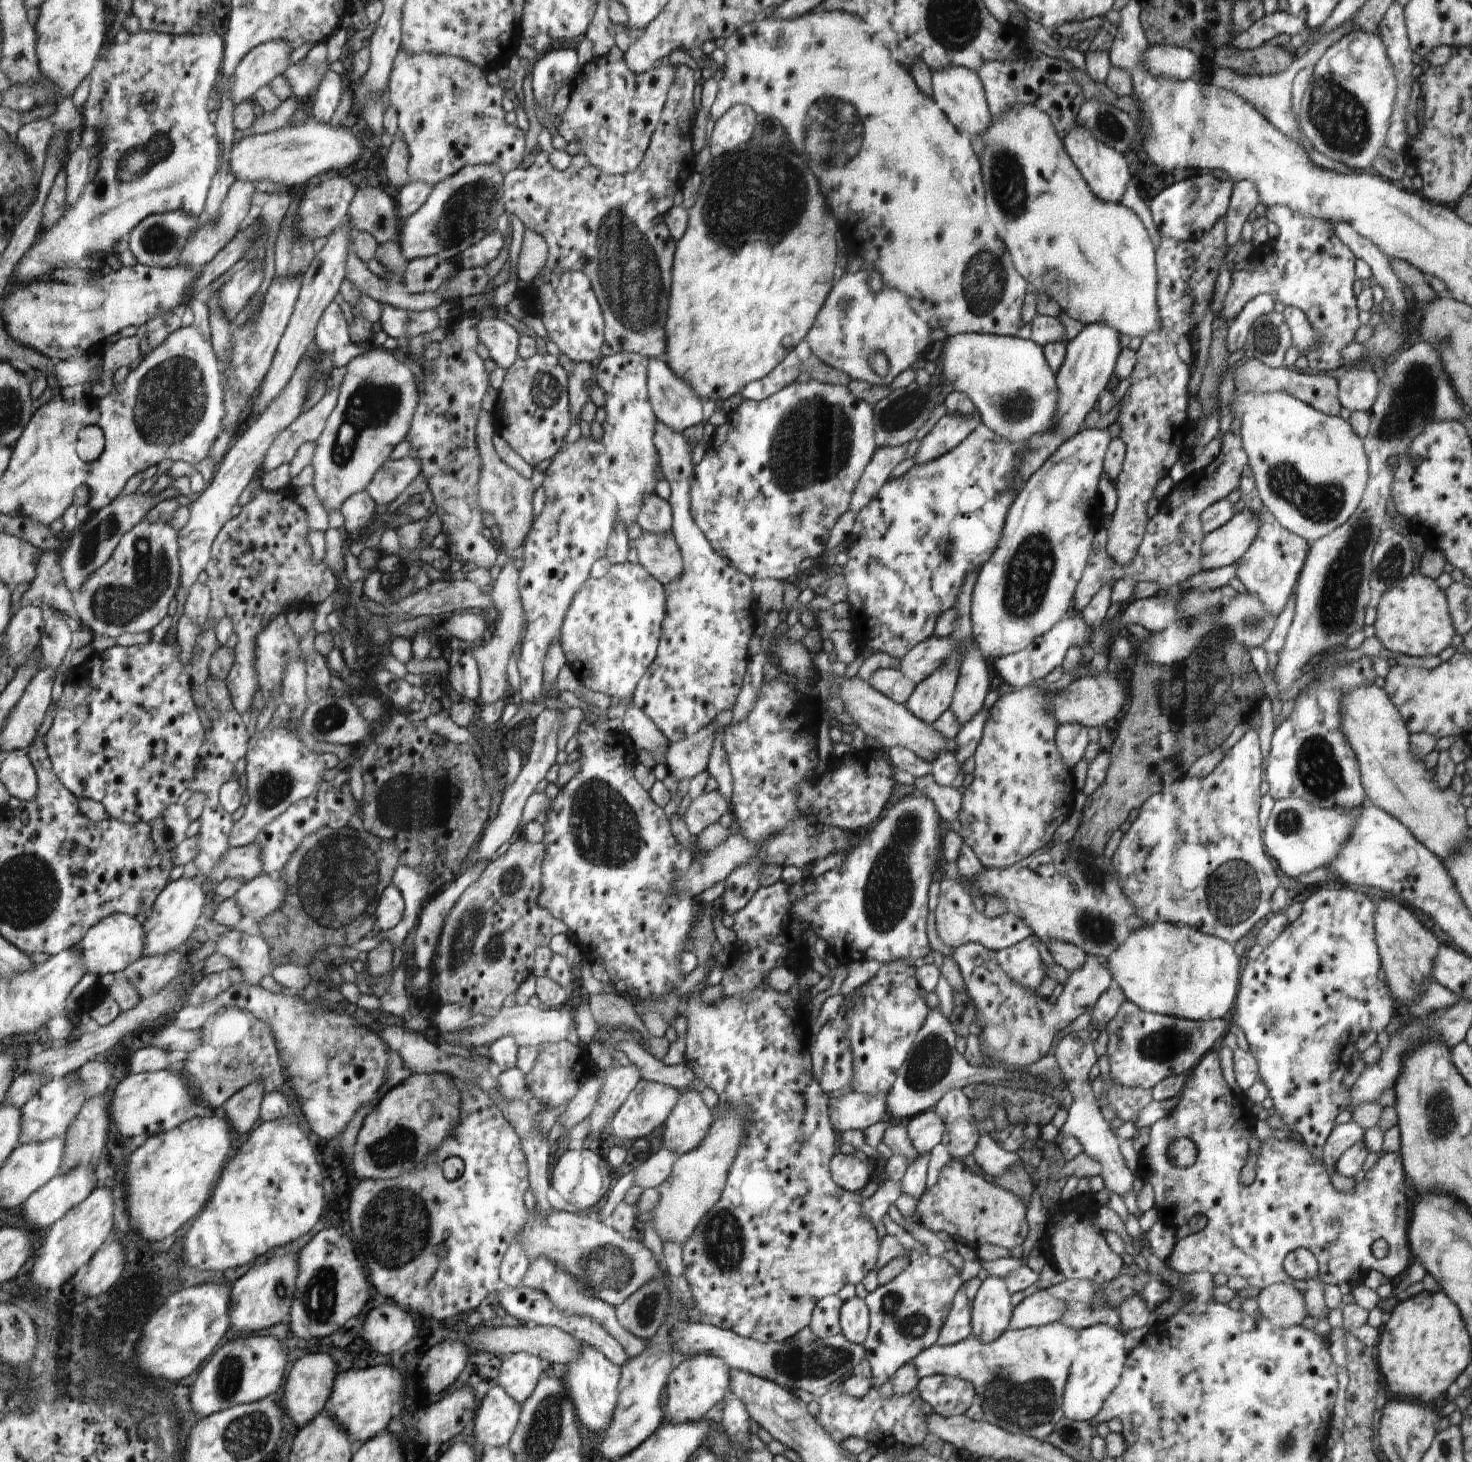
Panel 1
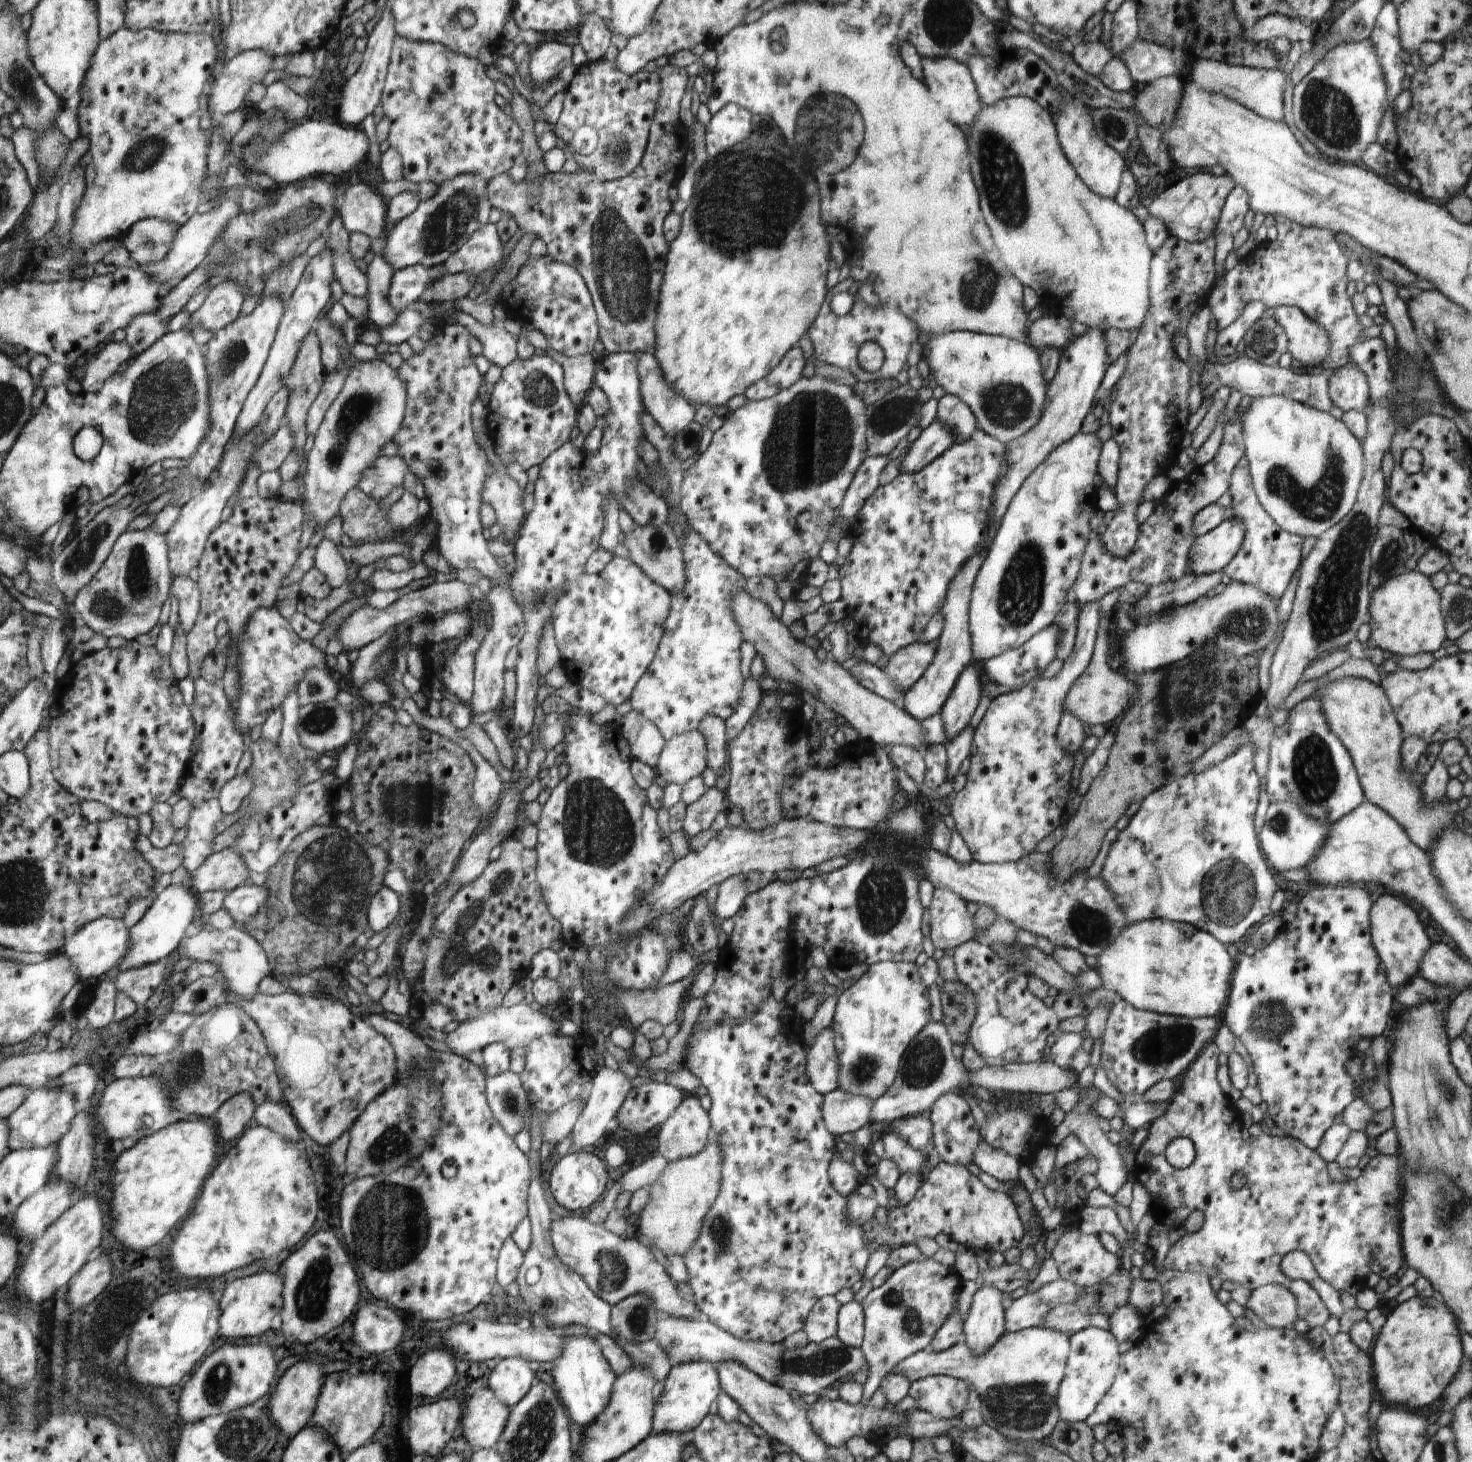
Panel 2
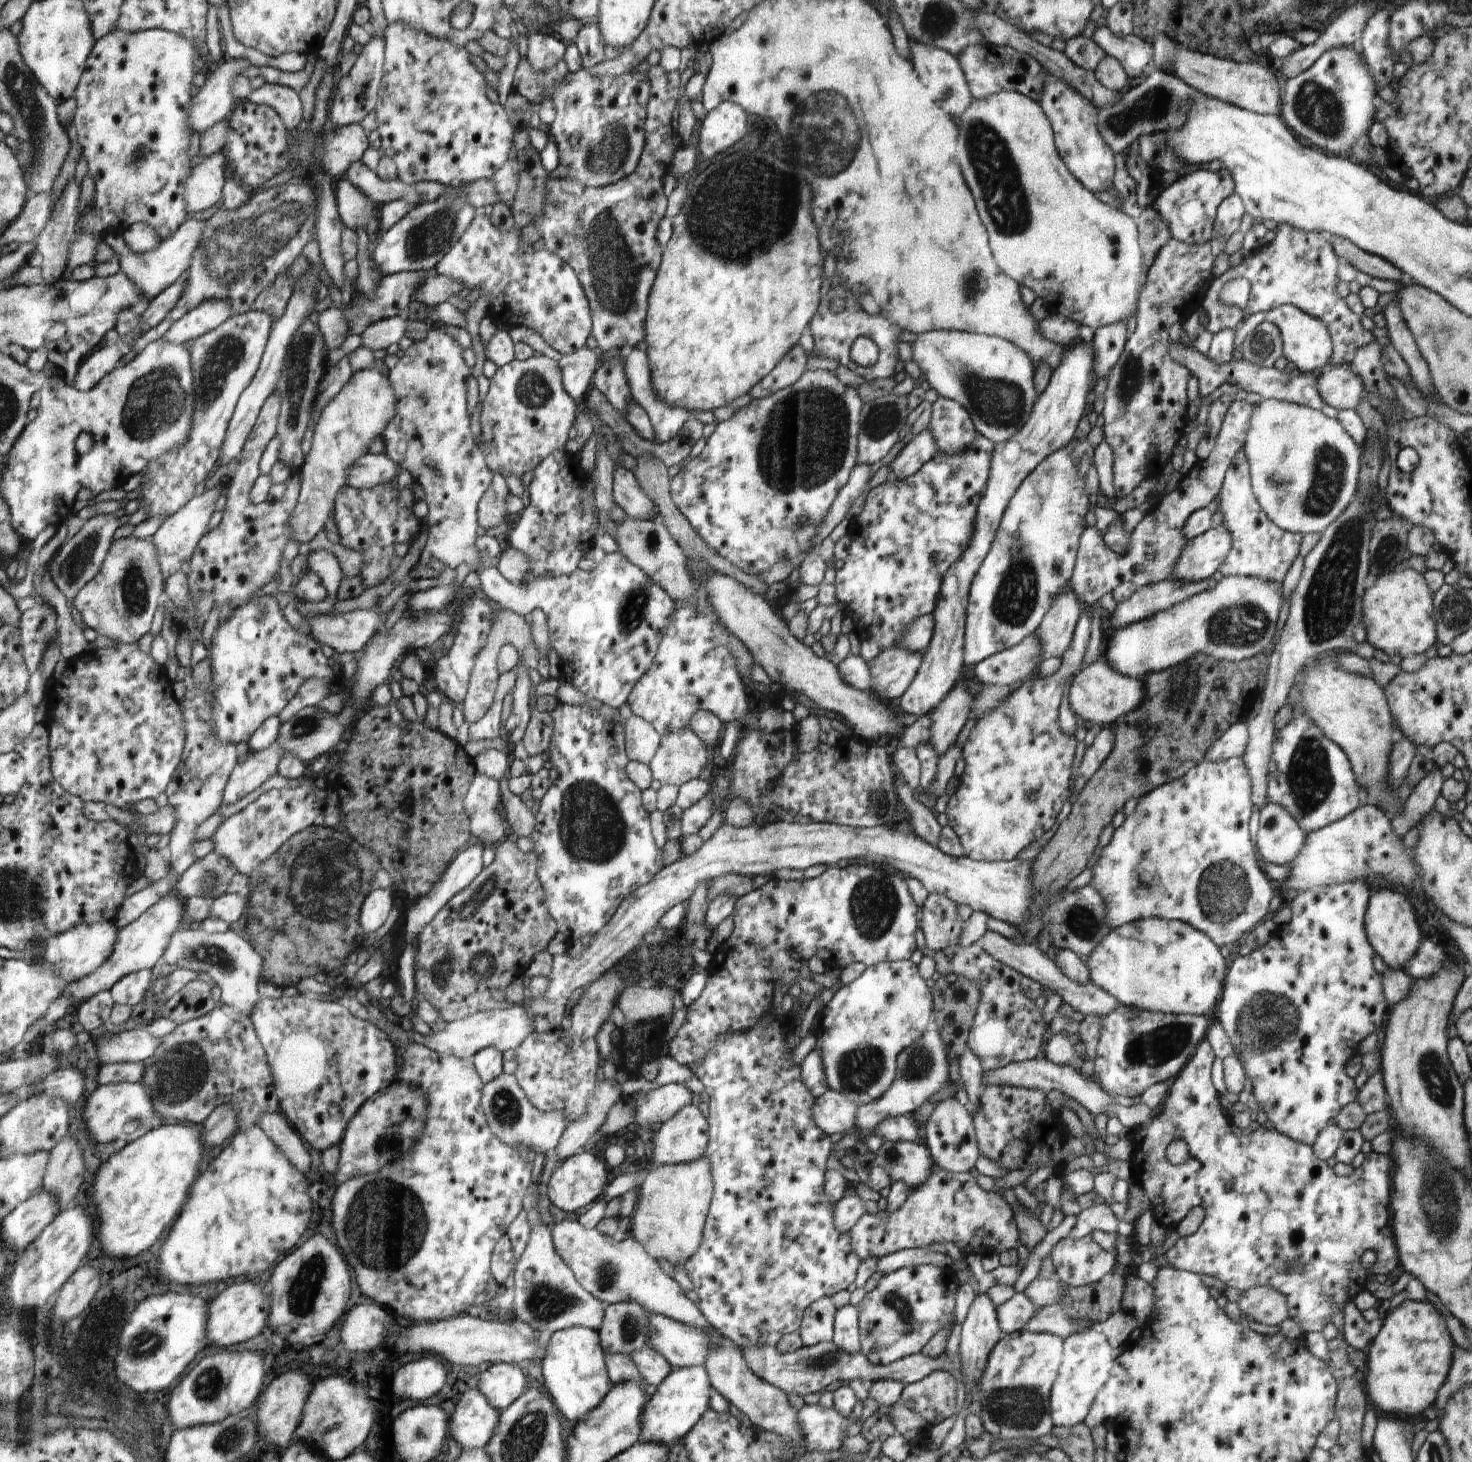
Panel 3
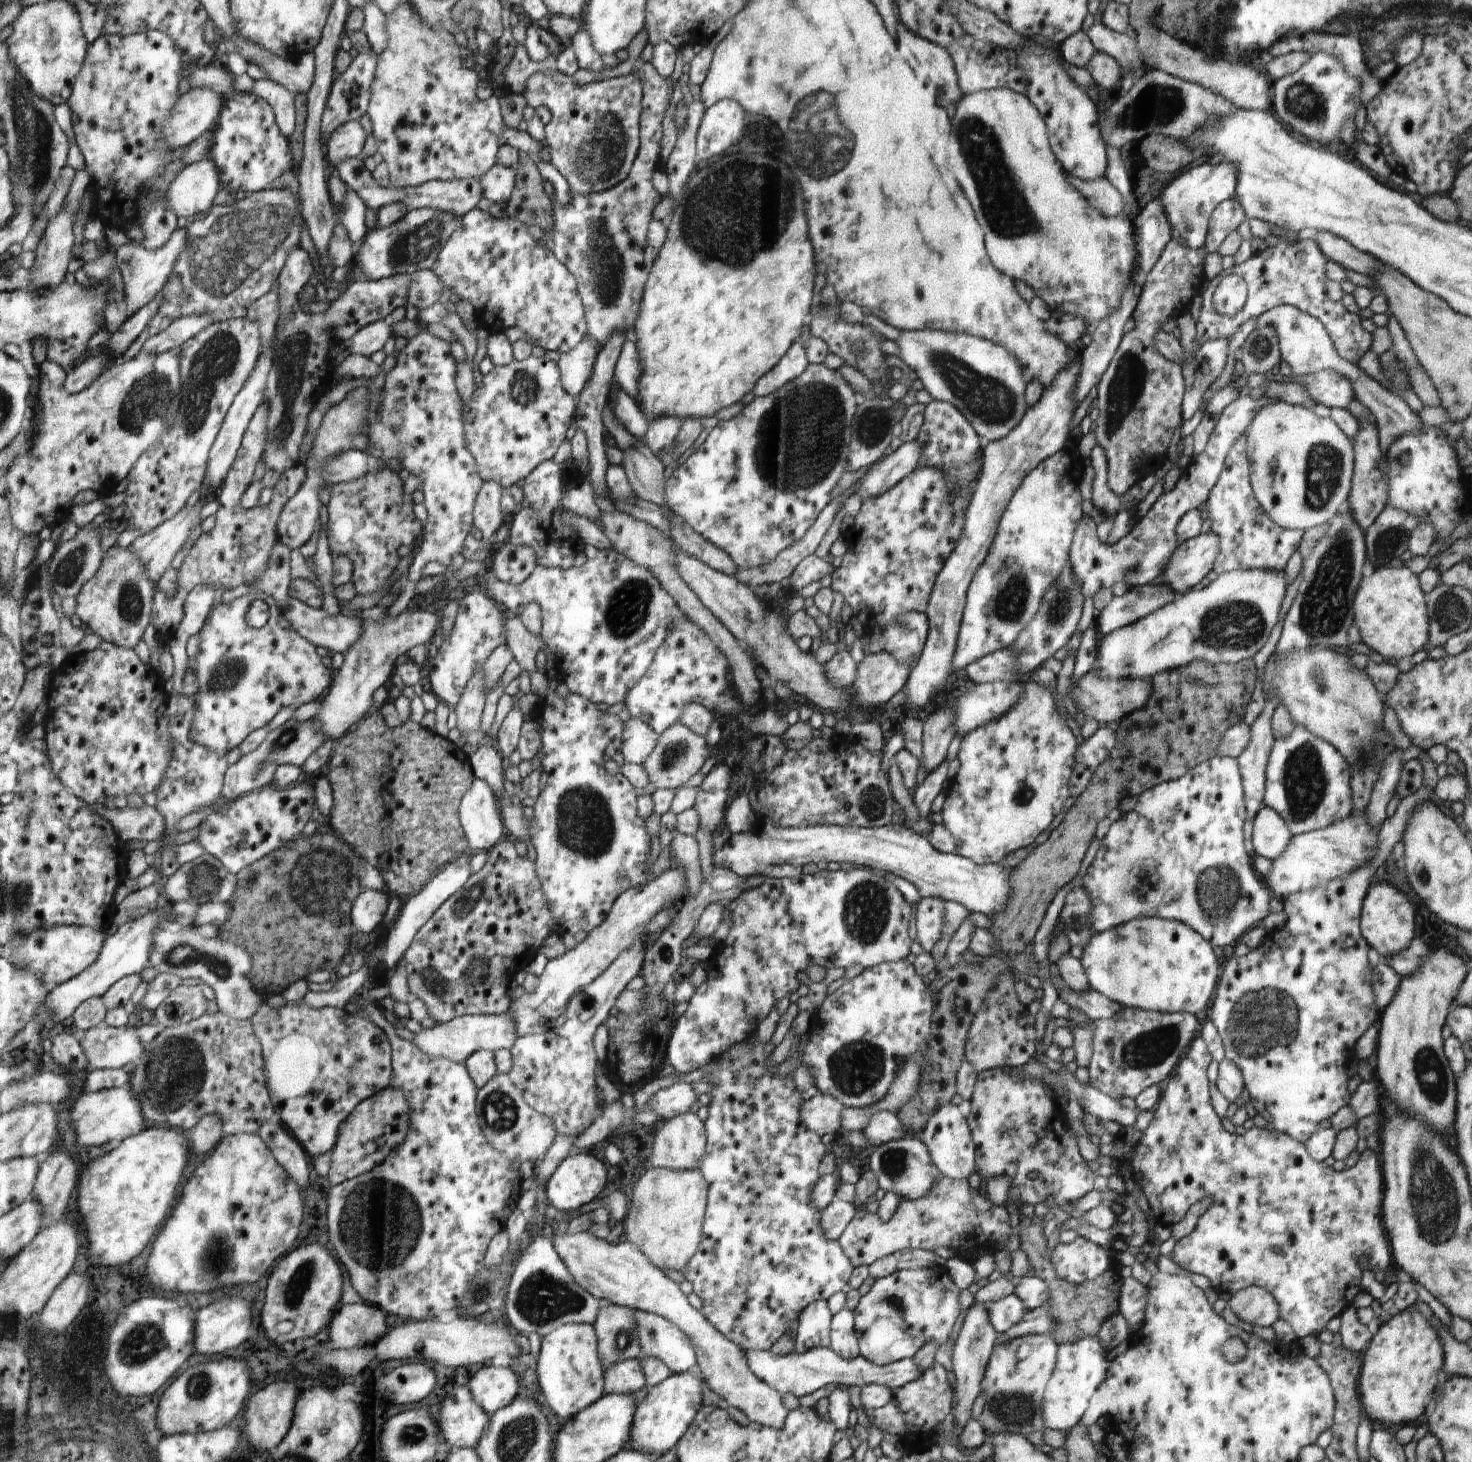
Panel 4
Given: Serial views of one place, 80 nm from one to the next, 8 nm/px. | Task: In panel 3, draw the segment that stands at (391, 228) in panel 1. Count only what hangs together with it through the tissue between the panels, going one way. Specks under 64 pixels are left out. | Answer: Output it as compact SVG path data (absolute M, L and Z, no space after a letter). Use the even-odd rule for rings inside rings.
M347 178L338 180L335 195L340 218L343 224L352 230L358 227L364 227L366 230L368 220L372 217L378 218L378 208Z

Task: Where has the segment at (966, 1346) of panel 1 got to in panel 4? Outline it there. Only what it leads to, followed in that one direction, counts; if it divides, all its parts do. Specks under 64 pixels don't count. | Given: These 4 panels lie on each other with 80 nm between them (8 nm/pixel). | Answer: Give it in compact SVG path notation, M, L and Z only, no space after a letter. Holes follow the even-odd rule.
M1048 1334L1016 1337L996 1345L981 1384L986 1392L986 1403L978 1421L986 1432L1009 1432L1026 1436L1030 1432L1044 1430L1041 1404L1056 1364L1059 1346L1053 1336ZM829 1346L818 1347L807 1350L802 1354L790 1353L774 1356L770 1350L747 1350L748 1365L756 1376L760 1376L767 1385L776 1390L781 1395L789 1392L796 1398L812 1394L818 1388L828 1386L828 1384L846 1384L850 1386L880 1385L897 1390L910 1381L916 1380L924 1371L919 1371L912 1359L900 1359L895 1363L887 1365L875 1365L866 1360L862 1355L855 1359L845 1359Z

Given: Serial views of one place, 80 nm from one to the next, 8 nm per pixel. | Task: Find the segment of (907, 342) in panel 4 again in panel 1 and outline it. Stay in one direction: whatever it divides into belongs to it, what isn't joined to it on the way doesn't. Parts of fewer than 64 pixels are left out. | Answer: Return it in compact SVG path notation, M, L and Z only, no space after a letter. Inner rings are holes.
M958 333L947 336L938 360L942 360L940 380L947 380L954 391L966 393L974 403L976 414L986 428L1010 442L1026 441L1034 435L1042 435L1055 426L1055 406L1059 399L1055 374L1048 366L1043 348L1032 339L988 333Z

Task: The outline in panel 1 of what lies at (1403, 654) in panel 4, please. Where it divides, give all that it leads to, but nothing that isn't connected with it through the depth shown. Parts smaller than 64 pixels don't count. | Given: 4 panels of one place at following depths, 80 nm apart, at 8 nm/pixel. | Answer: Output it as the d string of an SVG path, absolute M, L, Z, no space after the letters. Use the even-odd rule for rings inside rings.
M1410 573L1390 587L1375 603L1377 619L1373 624L1375 636L1383 648L1408 656L1436 656L1450 646L1455 630L1449 615L1445 591L1435 580Z

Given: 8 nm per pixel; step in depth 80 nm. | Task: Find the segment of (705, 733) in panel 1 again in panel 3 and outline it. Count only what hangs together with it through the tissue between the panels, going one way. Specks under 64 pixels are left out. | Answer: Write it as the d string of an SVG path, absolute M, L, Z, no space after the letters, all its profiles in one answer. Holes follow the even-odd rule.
M686 726L662 737L658 750L647 765L653 780L662 785L680 787L689 780L699 778L708 762L708 753L703 739Z

